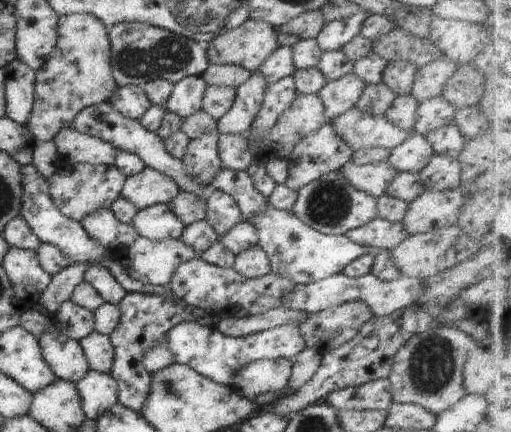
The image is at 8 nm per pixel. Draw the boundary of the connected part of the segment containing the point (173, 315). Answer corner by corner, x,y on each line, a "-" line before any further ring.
126,292
121,302
117,304
120,310
121,320
117,328
108,336
113,346
115,358
110,375
117,382
118,401
133,410
141,413
145,400
151,392
151,373
143,366
143,357
147,350
159,346
168,332
182,322
197,322
199,326
215,327
220,321
217,316
205,316
205,311
197,306
189,306
187,302
171,294
169,300
155,296
155,294
141,294
141,292

